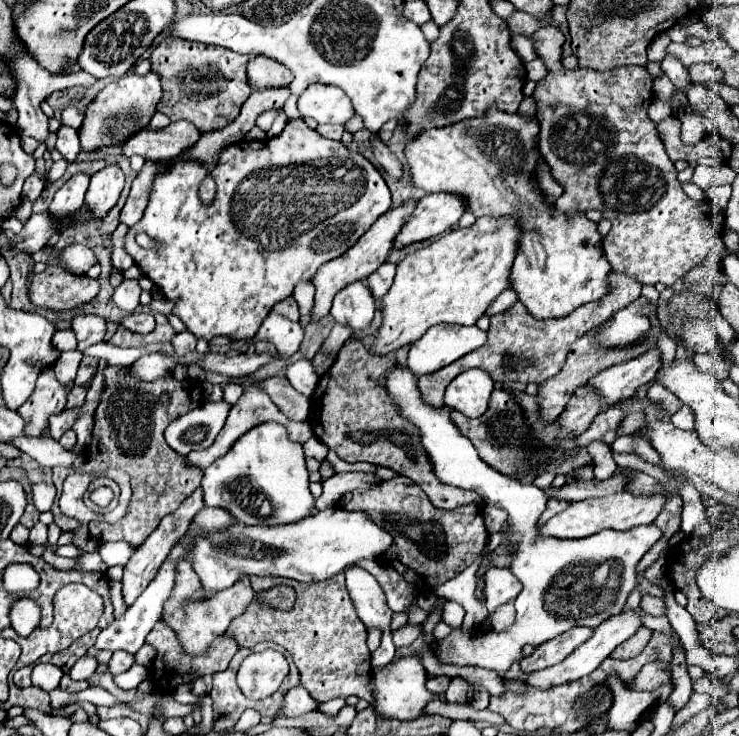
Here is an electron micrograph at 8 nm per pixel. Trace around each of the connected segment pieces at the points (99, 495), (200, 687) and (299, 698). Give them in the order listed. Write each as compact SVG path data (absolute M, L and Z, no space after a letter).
M103 486L92 492L90 494L90 499L95 504L105 507L109 505L109 501L113 499L113 493L111 493L111 489L107 489L107 487Z
M204 676L196 679L196 683L193 683L191 692L194 695L202 696L210 693L212 689L212 676Z
M299 685L285 695L283 707L279 709L281 715L277 715L275 719L279 719L279 717L299 717L299 715L315 711L315 709L317 709L317 701L313 701L313 697L309 697L309 693L305 693L305 687Z

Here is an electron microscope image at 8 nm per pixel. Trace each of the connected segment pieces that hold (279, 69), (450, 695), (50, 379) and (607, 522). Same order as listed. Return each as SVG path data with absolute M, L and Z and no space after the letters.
M253 57L247 65L247 81L253 89L273 89L287 87L293 81L293 75L289 69L283 69L283 65L277 65L277 61Z
M454 677L451 679L450 685L445 692L445 698L449 703L467 703L467 691L469 683L461 678Z
M53 371L41 373L33 395L17 409L17 413L25 421L25 437L39 437L43 429L47 429L49 417L65 409L67 393L71 391L71 387L73 385L65 389L59 381L55 381Z
M629 491L607 495L607 497L599 497L599 499L585 499L585 501L571 503L565 511L557 513L555 517L551 517L539 529L539 533L543 537L557 537L557 539L583 539L583 537L599 533L601 529L627 531L627 529L633 529L637 525L653 523L655 517L659 515L659 511L663 509L663 505L665 505L665 497L661 497L661 495L657 495L657 497L655 495L635 497Z

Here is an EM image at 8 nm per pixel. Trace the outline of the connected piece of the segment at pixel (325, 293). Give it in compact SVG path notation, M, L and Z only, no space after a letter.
M409 201L409 203L405 203L405 205L397 207L397 209L387 211L385 215L381 215L375 221L375 225L347 253L343 253L341 257L337 257L333 261L323 263L317 269L317 273L315 273L313 281L311 281L315 285L315 303L313 303L313 309L311 309L311 321L319 321L319 319L323 319L329 313L331 301L333 301L333 297L335 297L335 293L339 289L343 289L345 285L349 285L349 283L353 283L357 279L359 281L367 279L381 263L387 261L387 255L391 253L391 247L393 247L393 237L401 231L401 225L405 223L405 219L413 211L413 207L415 207L415 201Z

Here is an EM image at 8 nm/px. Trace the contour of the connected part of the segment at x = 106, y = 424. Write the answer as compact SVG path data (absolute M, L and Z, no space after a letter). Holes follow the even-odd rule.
M105 365L103 367L103 391L101 391L101 401L99 407L95 411L95 427L93 427L93 437L97 439L97 453L101 455L101 459L107 465L119 467L123 471L129 473L131 477L131 501L127 507L127 513L121 521L115 523L101 523L95 521L99 527L89 527L93 537L113 537L113 541L127 541L135 547L139 547L159 525L159 521L173 513L197 487L201 481L201 469L191 467L185 457L181 457L179 453L175 453L163 437L165 425L169 425L169 419L179 417L181 413L187 413L189 409L195 409L197 405L201 405L205 401L205 391L201 381L193 381L193 379L185 379L185 381L177 381L175 377L167 375L155 381L139 381L135 375L129 373L129 367L123 365ZM167 393L169 401L161 403L159 397Z

